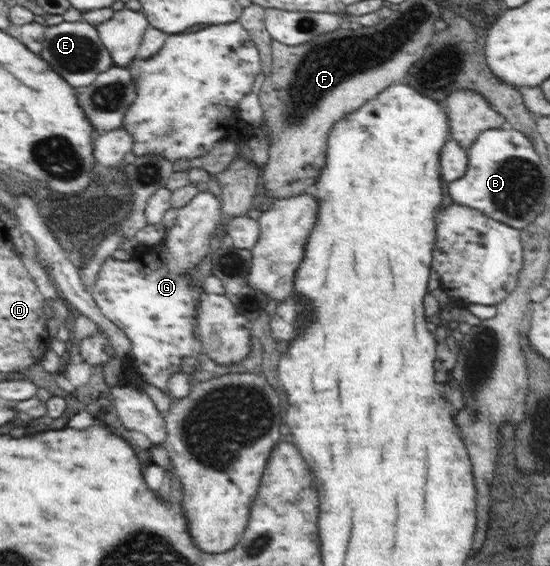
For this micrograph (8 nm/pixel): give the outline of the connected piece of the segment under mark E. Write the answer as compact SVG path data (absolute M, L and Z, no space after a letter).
M62 21L45 27L44 48L39 55L75 90L90 86L100 73L113 66L107 48L103 45L95 25Z

